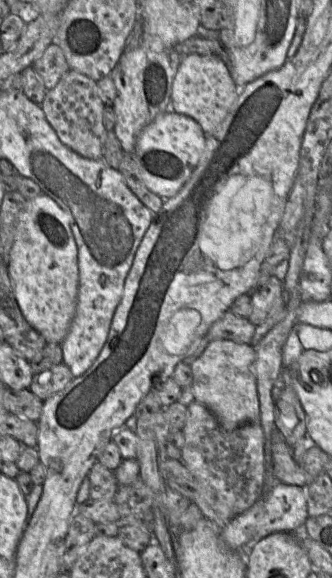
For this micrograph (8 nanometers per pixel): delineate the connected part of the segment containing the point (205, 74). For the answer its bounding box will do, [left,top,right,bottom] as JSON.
[170,55,239,135]

